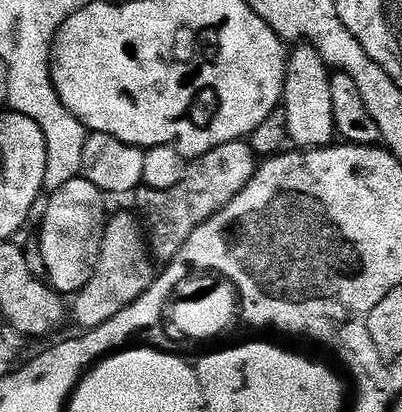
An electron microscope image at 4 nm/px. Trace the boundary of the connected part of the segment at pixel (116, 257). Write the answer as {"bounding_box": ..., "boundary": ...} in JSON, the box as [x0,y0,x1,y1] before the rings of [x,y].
{"bounding_box":[70,215,154,329],"boundary":[[[116,215],[113,219],[111,216],[104,224],[104,233],[100,236],[100,254],[90,281],[81,291],[76,292],[70,303],[71,318],[72,315],[76,318],[76,323],[80,329],[91,329],[110,321],[110,317],[122,313],[122,309],[126,309],[138,297],[142,297],[142,293],[152,284],[154,263],[150,258],[150,248],[137,216],[132,215]]]}

